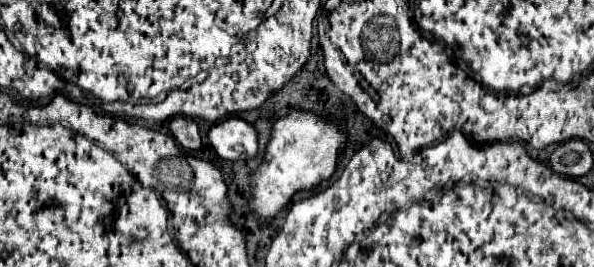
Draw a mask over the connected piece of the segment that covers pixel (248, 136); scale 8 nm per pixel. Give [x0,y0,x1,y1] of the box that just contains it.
[209,118,257,160]

